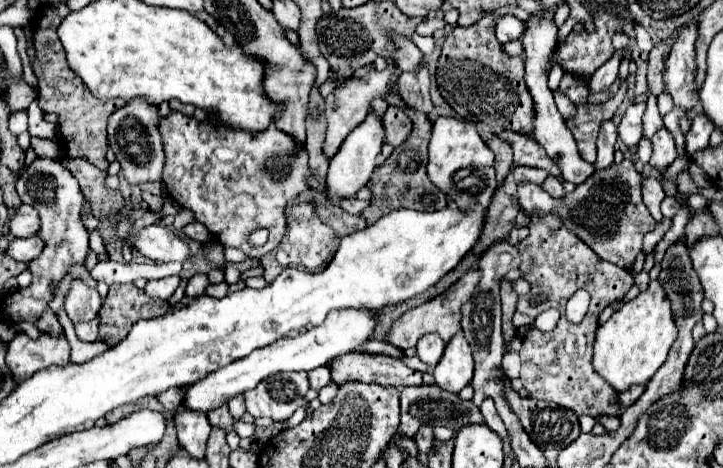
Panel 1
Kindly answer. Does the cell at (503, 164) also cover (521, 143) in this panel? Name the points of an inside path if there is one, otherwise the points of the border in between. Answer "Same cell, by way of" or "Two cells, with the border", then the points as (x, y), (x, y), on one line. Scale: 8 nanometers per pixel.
Two cells, with the border (499, 135), (500, 138), (503, 138), (505, 141), (508, 141), (509, 145), (511, 145), (513, 150), (513, 161), (515, 166)

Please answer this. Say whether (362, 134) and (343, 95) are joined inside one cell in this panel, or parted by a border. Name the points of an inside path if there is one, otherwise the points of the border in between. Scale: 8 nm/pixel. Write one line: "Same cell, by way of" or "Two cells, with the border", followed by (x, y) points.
Two cells, with the border (330, 161), (332, 161), (336, 152), (340, 149), (342, 142), (348, 137), (348, 134), (371, 113)

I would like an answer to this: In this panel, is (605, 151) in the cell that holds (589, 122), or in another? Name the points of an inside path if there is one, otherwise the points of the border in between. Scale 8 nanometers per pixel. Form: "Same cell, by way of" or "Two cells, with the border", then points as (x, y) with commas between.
Two cells, with the border (594, 165), (595, 161), (597, 160), (597, 139), (599, 136), (599, 131), (602, 122), (611, 120)

